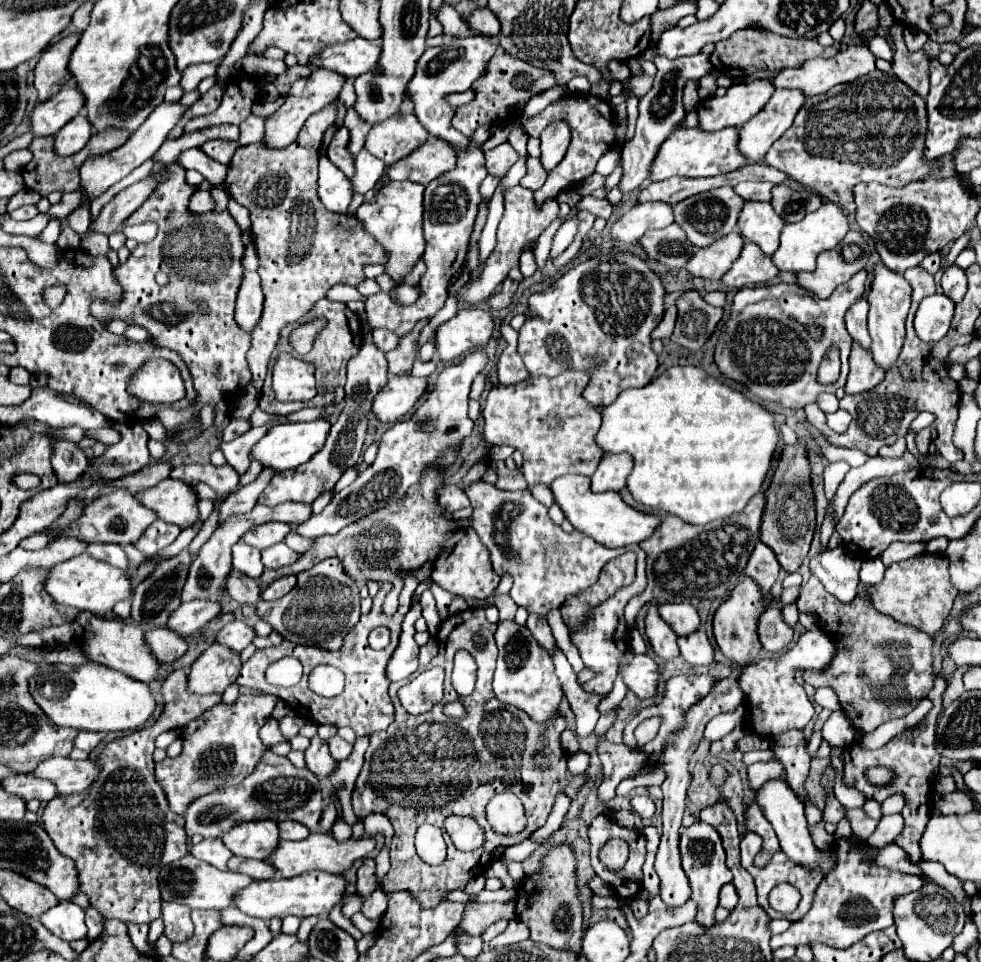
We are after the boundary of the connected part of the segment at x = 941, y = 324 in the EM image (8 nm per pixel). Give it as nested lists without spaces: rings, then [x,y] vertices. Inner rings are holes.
[[[943,293],[925,297],[915,313],[915,333],[921,341],[939,341],[949,331],[955,305]]]

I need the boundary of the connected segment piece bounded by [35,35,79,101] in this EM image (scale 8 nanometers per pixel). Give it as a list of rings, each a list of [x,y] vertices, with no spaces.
[[[69,35],[51,45],[47,53],[41,55],[35,67],[35,89],[39,93],[39,101],[47,101],[47,97],[59,93],[59,89],[71,79],[69,57],[77,41],[79,41],[77,35]]]

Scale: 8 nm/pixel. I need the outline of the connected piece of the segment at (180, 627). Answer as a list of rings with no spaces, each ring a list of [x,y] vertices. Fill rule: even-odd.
[[[187,601],[183,603],[175,613],[169,617],[169,629],[177,631],[183,637],[189,637],[197,629],[205,627],[211,619],[215,619],[221,613],[221,603],[215,601]]]

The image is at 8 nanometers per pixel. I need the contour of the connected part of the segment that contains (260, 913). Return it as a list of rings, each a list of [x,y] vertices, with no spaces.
[[[309,871],[299,877],[291,877],[291,879],[275,877],[275,879],[267,879],[267,881],[253,881],[249,887],[245,887],[237,893],[235,907],[241,909],[249,917],[259,917],[265,921],[269,921],[273,917],[283,919],[287,915],[325,917],[331,913],[331,909],[335,905],[339,905],[343,901],[345,889],[347,889],[347,879],[343,875]]]

